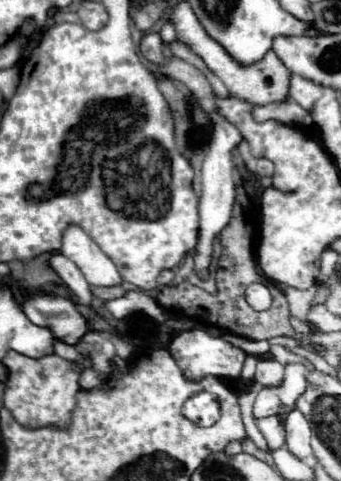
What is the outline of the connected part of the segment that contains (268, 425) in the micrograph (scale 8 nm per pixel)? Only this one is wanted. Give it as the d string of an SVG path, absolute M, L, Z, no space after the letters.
M272 415L272 417L264 417L264 419L258 419L258 427L264 433L266 441L268 441L268 447L272 451L276 449L282 449L284 443L286 443L286 417L278 417L278 415Z

